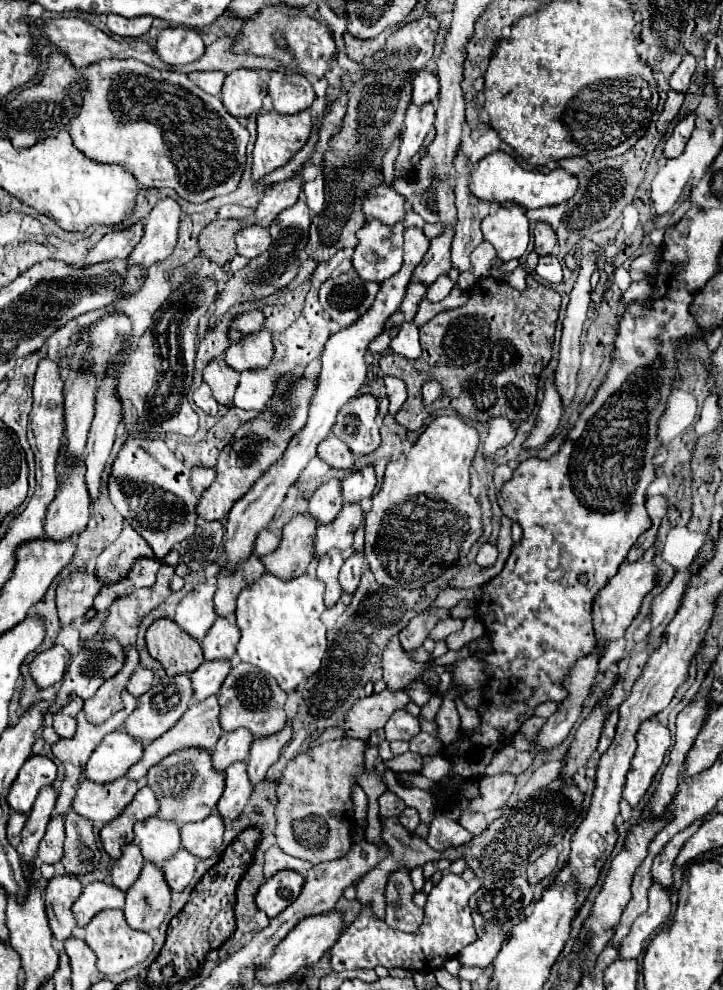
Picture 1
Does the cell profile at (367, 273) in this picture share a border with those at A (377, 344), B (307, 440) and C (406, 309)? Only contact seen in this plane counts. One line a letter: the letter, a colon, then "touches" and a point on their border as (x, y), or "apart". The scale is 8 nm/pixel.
A: apart
B: touches (402, 258)
C: apart

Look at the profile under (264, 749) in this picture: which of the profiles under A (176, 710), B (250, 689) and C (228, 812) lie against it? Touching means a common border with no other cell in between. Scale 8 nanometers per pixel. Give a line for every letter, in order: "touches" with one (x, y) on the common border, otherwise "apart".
A: apart
B: touches (274, 733)
C: touches (248, 775)

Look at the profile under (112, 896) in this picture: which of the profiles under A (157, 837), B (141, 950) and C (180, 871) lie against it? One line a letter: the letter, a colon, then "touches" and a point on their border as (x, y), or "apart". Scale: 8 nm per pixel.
A: apart
B: touches (99, 912)
C: apart

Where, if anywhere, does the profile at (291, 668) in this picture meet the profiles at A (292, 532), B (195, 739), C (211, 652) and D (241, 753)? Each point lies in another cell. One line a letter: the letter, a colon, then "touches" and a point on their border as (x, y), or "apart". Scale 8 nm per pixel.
A: touches (283, 578)
B: apart
C: touches (239, 638)
D: apart

